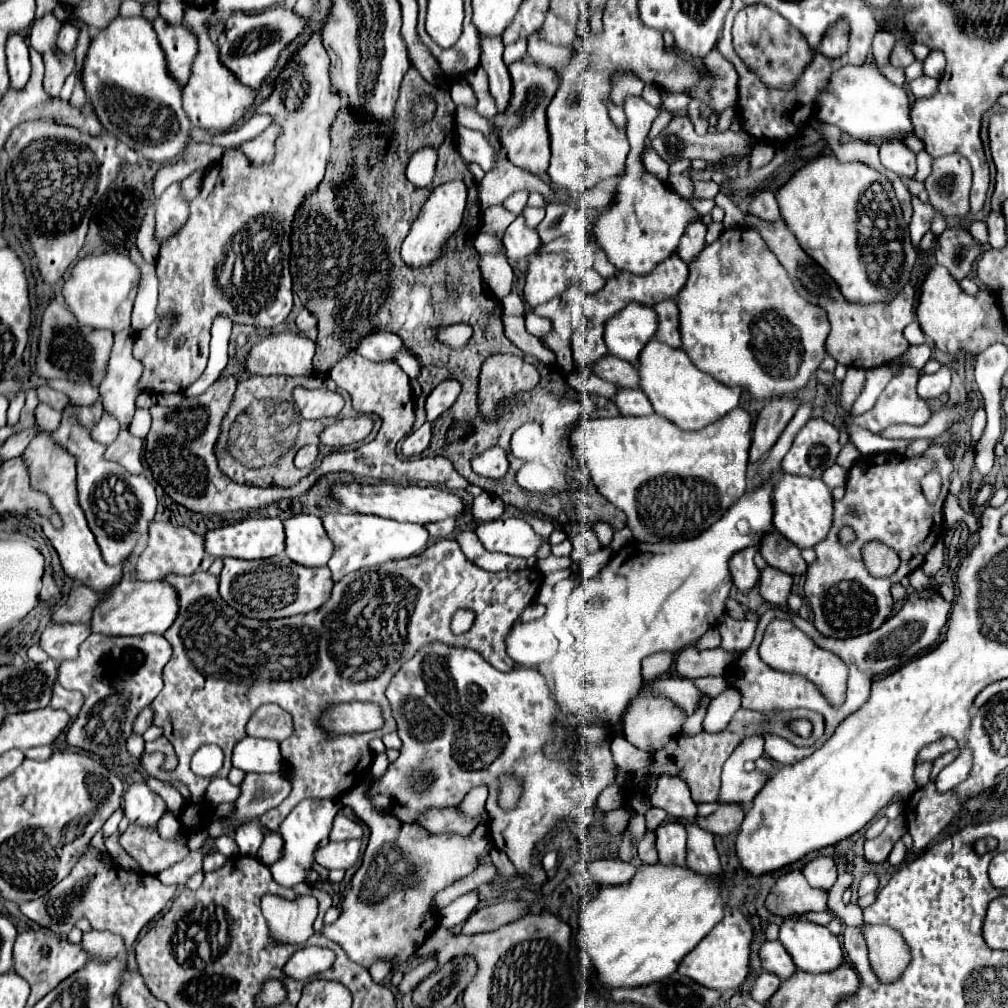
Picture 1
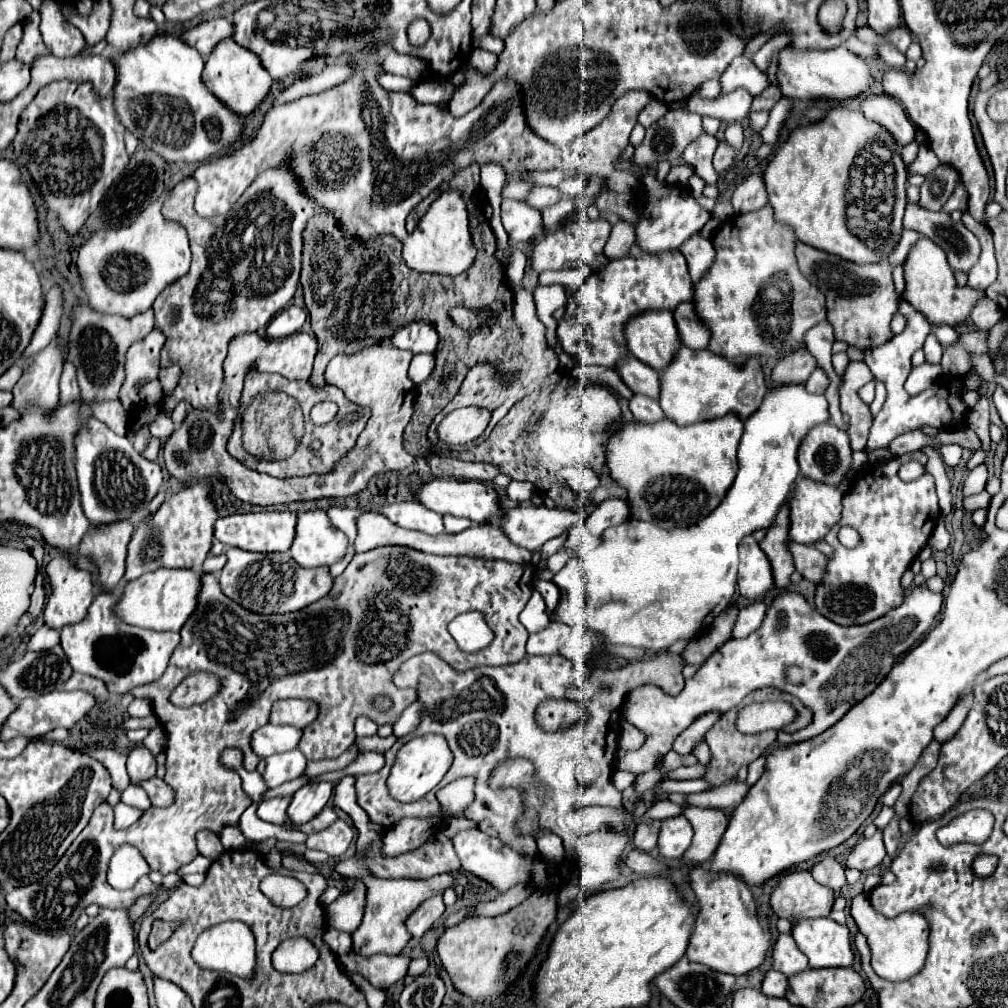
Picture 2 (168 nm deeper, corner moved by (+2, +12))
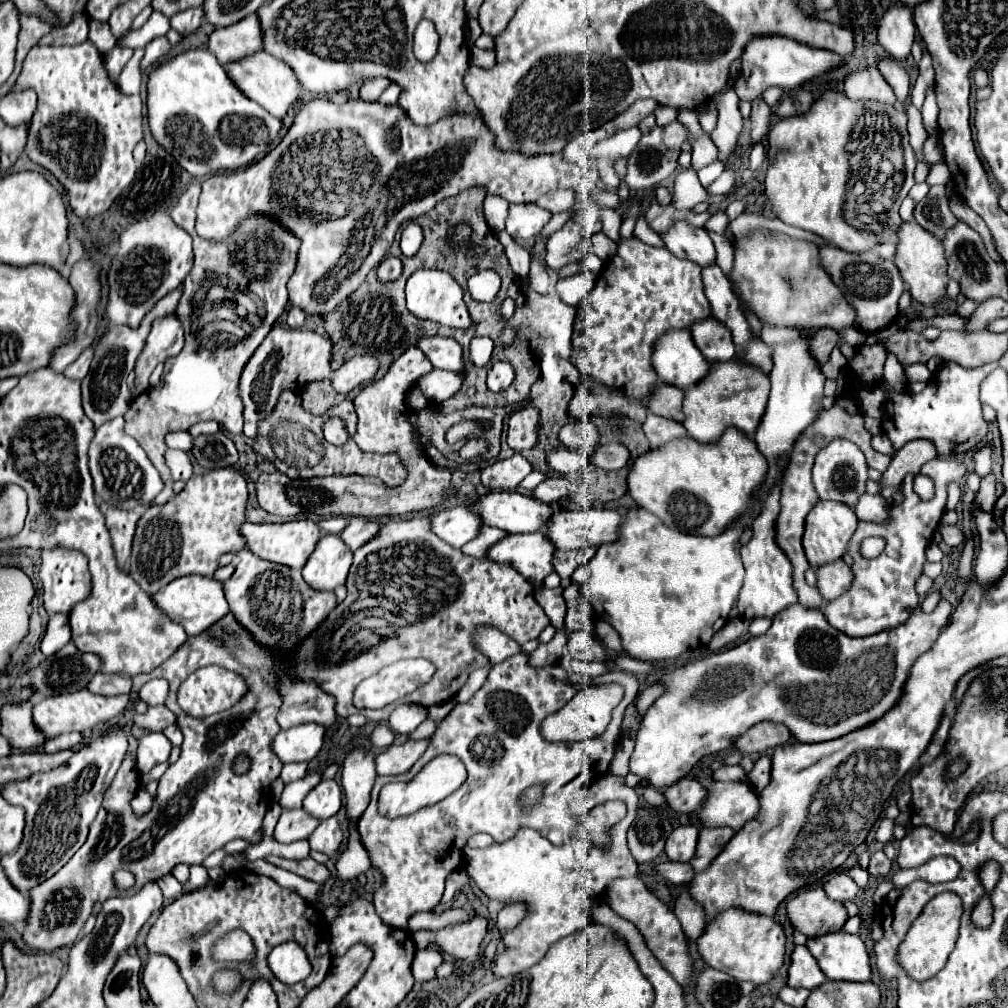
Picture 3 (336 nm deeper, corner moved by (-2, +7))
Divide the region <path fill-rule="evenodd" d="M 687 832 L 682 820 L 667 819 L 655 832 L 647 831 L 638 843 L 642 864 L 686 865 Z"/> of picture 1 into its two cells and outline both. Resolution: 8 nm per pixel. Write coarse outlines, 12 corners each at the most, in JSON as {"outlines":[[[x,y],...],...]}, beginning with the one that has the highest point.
{"outlines":[[[667,819],[655,830],[658,862],[686,865],[687,832]],[[647,831],[638,843],[642,864],[658,863],[654,832]]]}

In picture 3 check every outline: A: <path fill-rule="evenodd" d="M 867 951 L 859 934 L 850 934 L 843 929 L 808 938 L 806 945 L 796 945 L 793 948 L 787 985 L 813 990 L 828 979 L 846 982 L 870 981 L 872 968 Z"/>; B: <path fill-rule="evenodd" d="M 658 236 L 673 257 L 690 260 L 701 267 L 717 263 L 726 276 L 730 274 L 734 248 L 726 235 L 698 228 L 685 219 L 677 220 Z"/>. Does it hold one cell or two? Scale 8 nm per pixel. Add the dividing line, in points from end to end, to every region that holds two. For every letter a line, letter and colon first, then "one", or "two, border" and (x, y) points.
A: two, border (806, 945), (806, 948), (827, 979)
B: two, border (706, 230), (706, 234), (714, 248), (716, 262)

